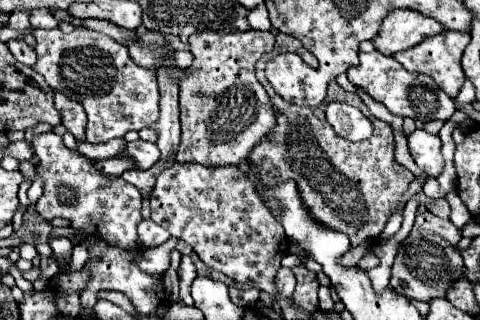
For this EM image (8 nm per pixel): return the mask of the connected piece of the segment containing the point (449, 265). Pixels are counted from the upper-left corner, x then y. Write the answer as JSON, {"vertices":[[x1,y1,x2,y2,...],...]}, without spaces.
{"vertices":[[429,211,421,213,413,225,411,235,401,243,395,257,391,289,409,299,421,299,427,303,435,297,445,297,453,281,463,275,463,259,461,251,457,249,459,239,461,233,449,219,441,219]]}

